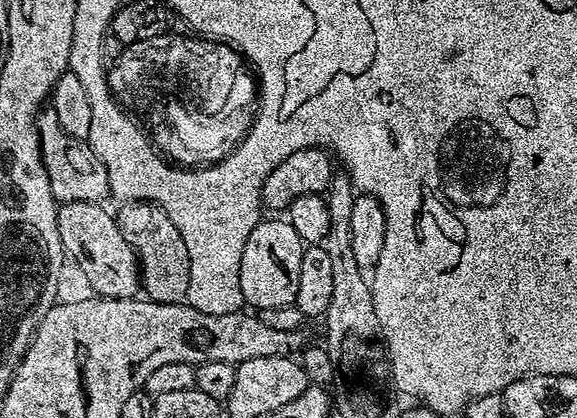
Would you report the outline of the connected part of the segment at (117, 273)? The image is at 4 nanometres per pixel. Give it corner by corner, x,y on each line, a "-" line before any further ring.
68,202
58,209
58,229
63,253
78,263
80,271
99,296
135,298
140,292
140,265
134,248
120,234
115,213
105,212
101,203

